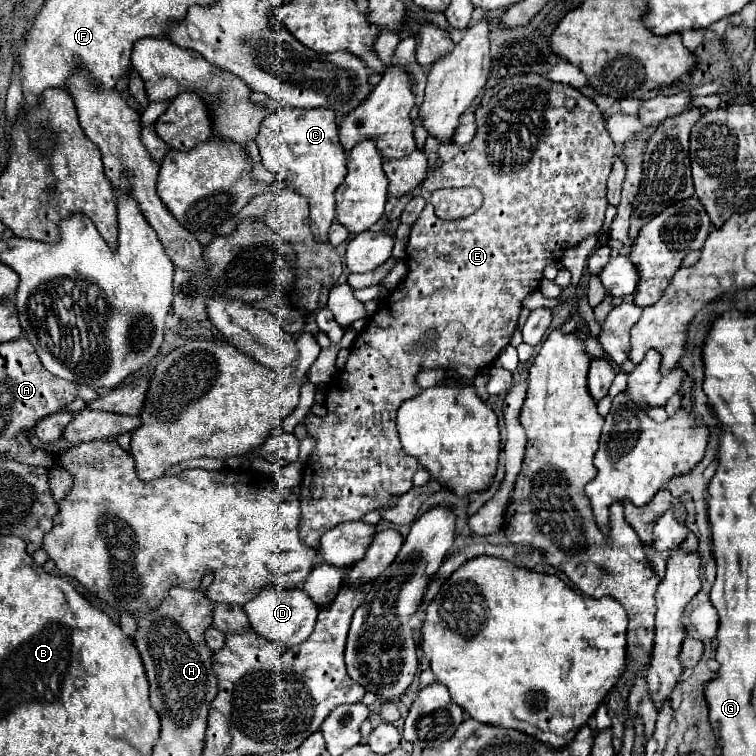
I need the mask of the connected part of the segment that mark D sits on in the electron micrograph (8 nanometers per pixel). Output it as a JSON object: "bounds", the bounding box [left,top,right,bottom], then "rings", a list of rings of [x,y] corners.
{"bounds":[244,586,318,646],"rings":[[[264,586],[264,590],[256,594],[256,598],[252,598],[250,602],[244,604],[244,610],[248,614],[252,628],[260,636],[280,642],[282,646],[296,646],[296,644],[304,642],[310,636],[310,632],[314,630],[316,614],[318,614],[318,606],[314,606],[314,600],[304,590],[300,590],[300,588],[282,590],[278,586]]]}

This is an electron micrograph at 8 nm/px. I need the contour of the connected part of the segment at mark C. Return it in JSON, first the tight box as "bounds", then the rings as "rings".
{"bounds":[256,106,346,244],"rings":[[[276,106],[256,134],[256,144],[260,148],[260,162],[264,168],[274,172],[278,180],[300,192],[310,202],[310,230],[320,244],[328,242],[328,228],[336,218],[334,210],[334,190],[342,184],[346,176],[344,148],[338,140],[336,116],[330,108],[286,108]]]}

